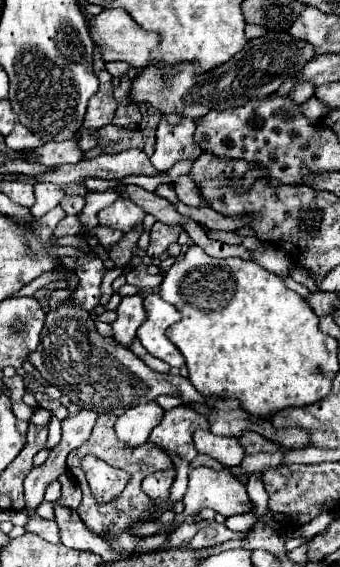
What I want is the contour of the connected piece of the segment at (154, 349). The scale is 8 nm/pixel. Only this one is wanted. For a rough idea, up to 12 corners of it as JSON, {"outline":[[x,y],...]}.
{"outline":[[155,292],[145,296],[147,320],[137,338],[151,356],[169,366],[185,358],[165,336],[181,318],[177,308]]}

